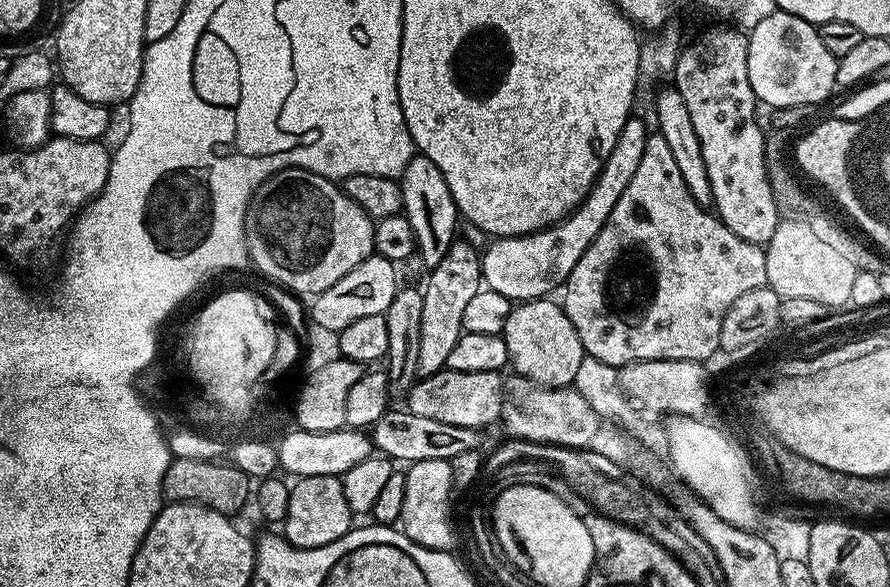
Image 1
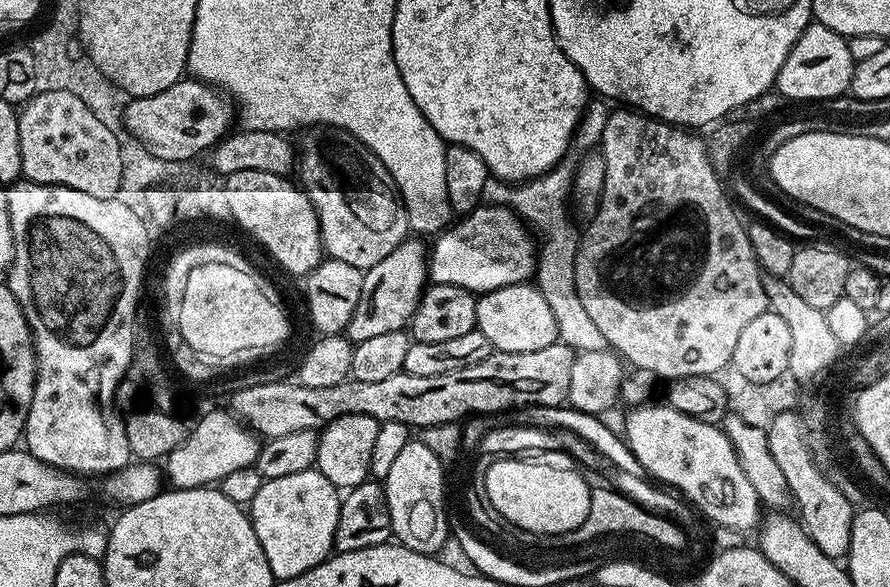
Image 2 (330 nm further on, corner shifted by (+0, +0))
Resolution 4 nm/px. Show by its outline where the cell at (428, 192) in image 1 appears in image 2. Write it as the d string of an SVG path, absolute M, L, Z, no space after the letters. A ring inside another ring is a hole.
M405 238L393 252L382 258L382 262L378 262L378 266L364 272L362 298L358 306L354 306L354 314L346 329L346 335L353 345L366 342L366 338L390 334L390 330L402 332L409 327L414 310L424 296L425 287L430 280L430 252L426 244L424 248L423 243L425 244L425 241L420 238Z

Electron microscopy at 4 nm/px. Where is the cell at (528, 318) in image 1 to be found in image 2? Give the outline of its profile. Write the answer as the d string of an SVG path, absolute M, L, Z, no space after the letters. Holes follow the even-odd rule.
M532 282L502 286L483 293L476 301L476 328L486 334L497 352L543 350L558 340L556 316L550 311L546 298L542 298L539 287Z

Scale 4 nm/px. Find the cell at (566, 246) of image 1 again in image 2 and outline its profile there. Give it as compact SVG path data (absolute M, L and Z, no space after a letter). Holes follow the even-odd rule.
M503 203L487 204L457 219L435 237L436 245L431 245L428 258L428 275L432 284L453 284L467 292L483 294L533 279L538 244L529 225Z

